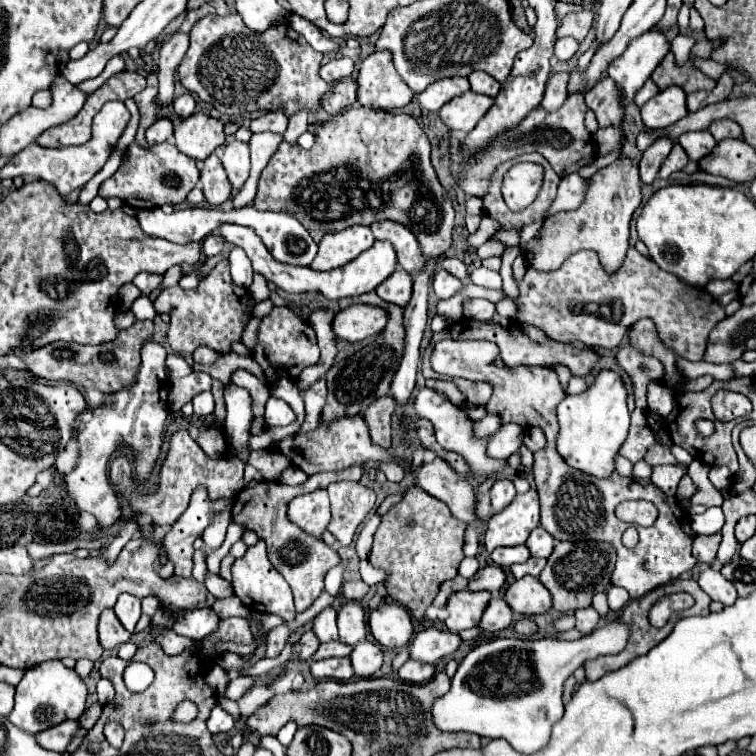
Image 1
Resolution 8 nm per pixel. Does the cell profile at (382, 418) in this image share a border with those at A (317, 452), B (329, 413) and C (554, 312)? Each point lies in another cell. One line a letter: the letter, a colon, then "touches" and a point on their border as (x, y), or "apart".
A: touches (370, 434)
B: touches (374, 402)
C: apart

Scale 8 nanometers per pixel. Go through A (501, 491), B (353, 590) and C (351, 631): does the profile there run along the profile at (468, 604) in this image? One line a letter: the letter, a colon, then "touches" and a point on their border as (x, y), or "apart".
A: apart
B: apart
C: apart

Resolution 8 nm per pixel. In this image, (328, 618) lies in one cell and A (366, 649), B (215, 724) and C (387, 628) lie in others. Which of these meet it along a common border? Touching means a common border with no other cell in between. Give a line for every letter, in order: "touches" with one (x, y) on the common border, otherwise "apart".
A: apart
B: apart
C: apart

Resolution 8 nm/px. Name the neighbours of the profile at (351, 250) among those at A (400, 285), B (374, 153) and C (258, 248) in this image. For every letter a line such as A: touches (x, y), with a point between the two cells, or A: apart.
A: apart
B: touches (342, 229)
C: touches (343, 264)

